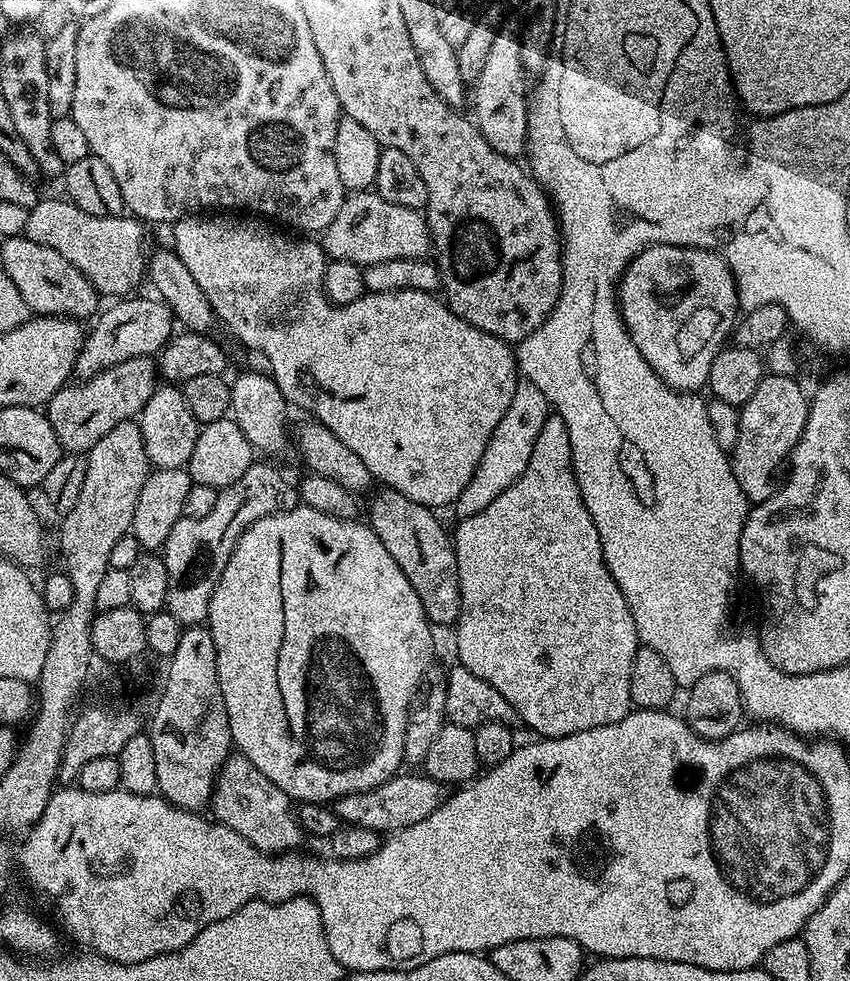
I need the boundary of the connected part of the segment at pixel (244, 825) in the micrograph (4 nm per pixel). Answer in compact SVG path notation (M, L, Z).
M239 754L229 755L220 767L216 786L212 790L211 808L211 815L217 824L225 824L242 834L242 838L249 840L260 852L283 854L299 849L300 839L306 836L291 798L278 790L278 786L274 786L274 782L270 782L270 778L266 778L258 766L254 766L254 762Z

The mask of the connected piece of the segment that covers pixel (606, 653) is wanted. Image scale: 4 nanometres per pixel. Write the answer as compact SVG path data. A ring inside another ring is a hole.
M549 414L546 422L542 422L542 430L534 441L534 454L530 454L530 462L526 462L526 470L522 470L518 482L514 482L514 486L506 486L506 490L502 490L502 494L498 494L498 498L486 506L486 510L463 517L459 523L456 532L454 528L460 583L460 613L454 625L459 667L470 670L470 674L478 674L482 682L490 682L490 686L494 686L494 690L498 690L498 694L502 694L502 698L514 706L523 727L533 728L537 737L569 736L582 730L594 730L598 726L622 722L622 718L626 718L634 708L630 698L630 670L634 666L634 654L642 645L634 626L634 614L630 614L630 606L626 606L626 598L606 566L598 526L594 526L594 518L590 518L590 510L586 510L586 502L582 502L582 490L578 490L574 474L570 430L566 430L566 422L562 417Z

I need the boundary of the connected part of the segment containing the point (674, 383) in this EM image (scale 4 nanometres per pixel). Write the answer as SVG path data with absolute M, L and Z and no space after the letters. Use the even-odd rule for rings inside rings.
M654 244L645 252L638 253L629 262L628 269L620 277L620 283L618 285L618 307L620 309L620 317L624 319L624 325L634 342L634 346L638 346L642 358L646 358L646 362L650 362L650 366L658 374L658 378L662 378L662 382L666 382L670 387L677 388L681 394L696 394L707 385L710 366L714 362L717 354L720 353L720 349L725 347L727 340L724 339L727 336L729 339L733 335L734 321L738 316L736 279L732 277L730 266L717 252L702 250L701 248L683 248L682 246L670 246L669 244Z

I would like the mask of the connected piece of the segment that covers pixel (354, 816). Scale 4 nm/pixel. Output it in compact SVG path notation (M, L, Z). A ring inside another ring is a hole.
M426 774L404 775L391 776L377 788L338 798L334 802L336 816L345 825L365 827L366 830L376 831L379 834L395 834L406 826L415 826L417 822L422 822L422 818L430 818L430 814L434 814L434 810L438 810L438 806L442 806L445 802L445 785Z

